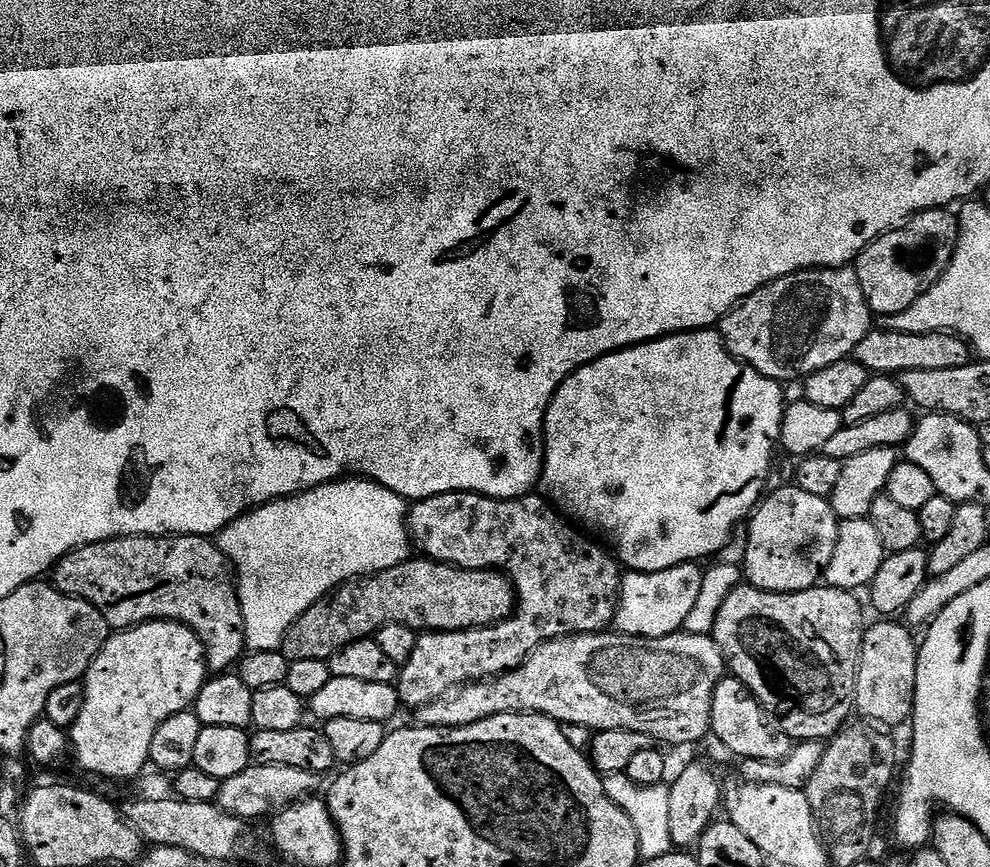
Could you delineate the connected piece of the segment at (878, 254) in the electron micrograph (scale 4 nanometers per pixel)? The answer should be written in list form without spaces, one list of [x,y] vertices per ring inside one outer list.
[[[931,208],[925,212],[917,212],[910,220],[905,220],[899,228],[892,229],[885,236],[880,236],[872,244],[866,245],[854,261],[858,274],[858,282],[862,286],[862,294],[866,294],[866,302],[870,310],[877,316],[893,316],[902,314],[902,310],[910,310],[930,286],[942,278],[942,274],[950,266],[956,253],[958,238],[960,237],[960,222],[951,211],[943,208]]]

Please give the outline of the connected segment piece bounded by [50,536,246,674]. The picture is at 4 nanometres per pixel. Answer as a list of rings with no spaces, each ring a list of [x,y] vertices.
[[[120,536],[117,540],[103,540],[97,544],[87,544],[81,548],[76,548],[70,554],[62,557],[57,562],[56,567],[52,569],[50,580],[56,589],[66,593],[67,596],[77,596],[80,600],[90,602],[90,606],[94,606],[98,610],[98,614],[102,614],[105,624],[112,630],[134,628],[137,624],[149,624],[152,620],[174,620],[177,624],[184,624],[202,642],[204,659],[213,673],[227,673],[231,669],[228,667],[232,663],[233,667],[245,655],[244,619],[242,618],[240,596],[236,593],[234,572],[229,565],[228,557],[224,555],[215,539],[207,536]]]

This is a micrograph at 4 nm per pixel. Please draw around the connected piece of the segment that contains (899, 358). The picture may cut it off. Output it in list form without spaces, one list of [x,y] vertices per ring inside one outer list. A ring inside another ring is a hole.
[[[882,327],[866,334],[858,342],[854,358],[869,374],[896,376],[902,372],[922,370],[954,370],[954,366],[966,366],[974,352],[967,340],[951,332],[927,332],[926,334],[902,334]]]

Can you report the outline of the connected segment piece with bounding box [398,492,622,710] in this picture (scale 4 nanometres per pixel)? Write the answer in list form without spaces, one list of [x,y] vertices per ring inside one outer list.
[[[451,492],[417,500],[409,507],[408,534],[415,551],[420,551],[417,553],[456,568],[504,573],[516,589],[516,607],[511,616],[487,628],[417,635],[410,660],[398,672],[400,702],[405,709],[421,708],[465,684],[512,672],[545,640],[585,636],[587,632],[603,632],[613,627],[620,601],[621,565],[607,547],[599,548],[594,541],[587,540],[585,533],[569,523],[543,495],[536,495],[499,500],[476,492]]]

